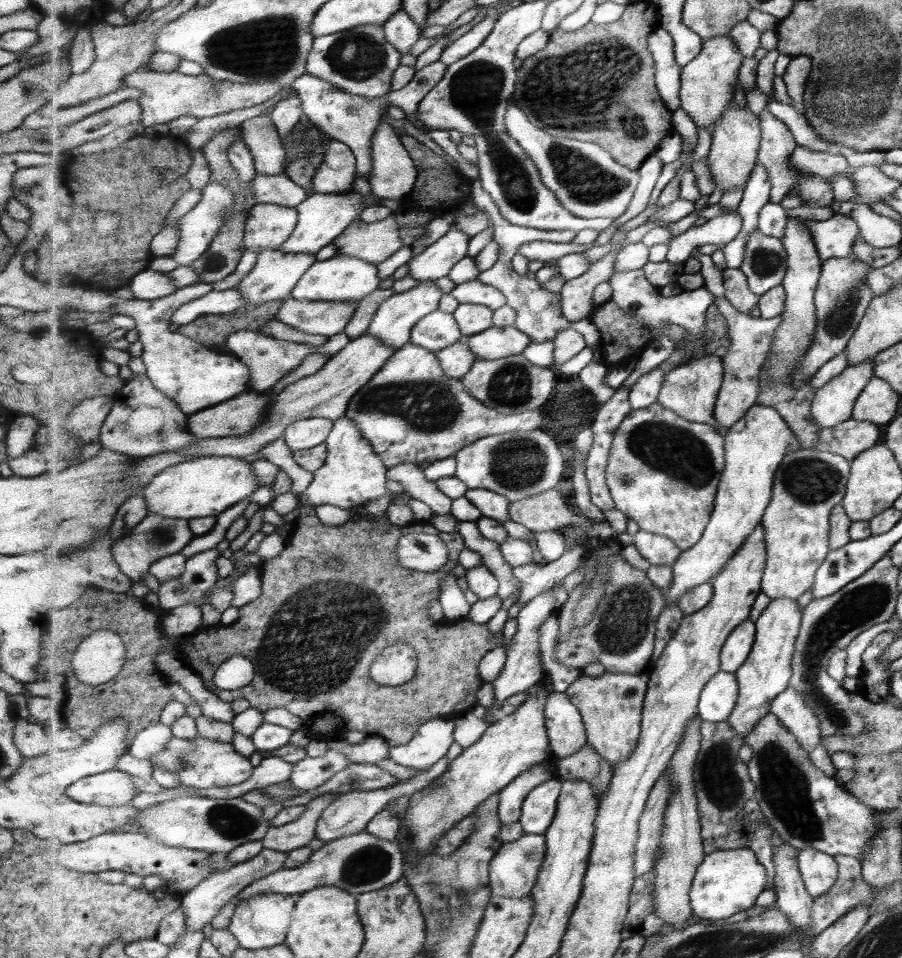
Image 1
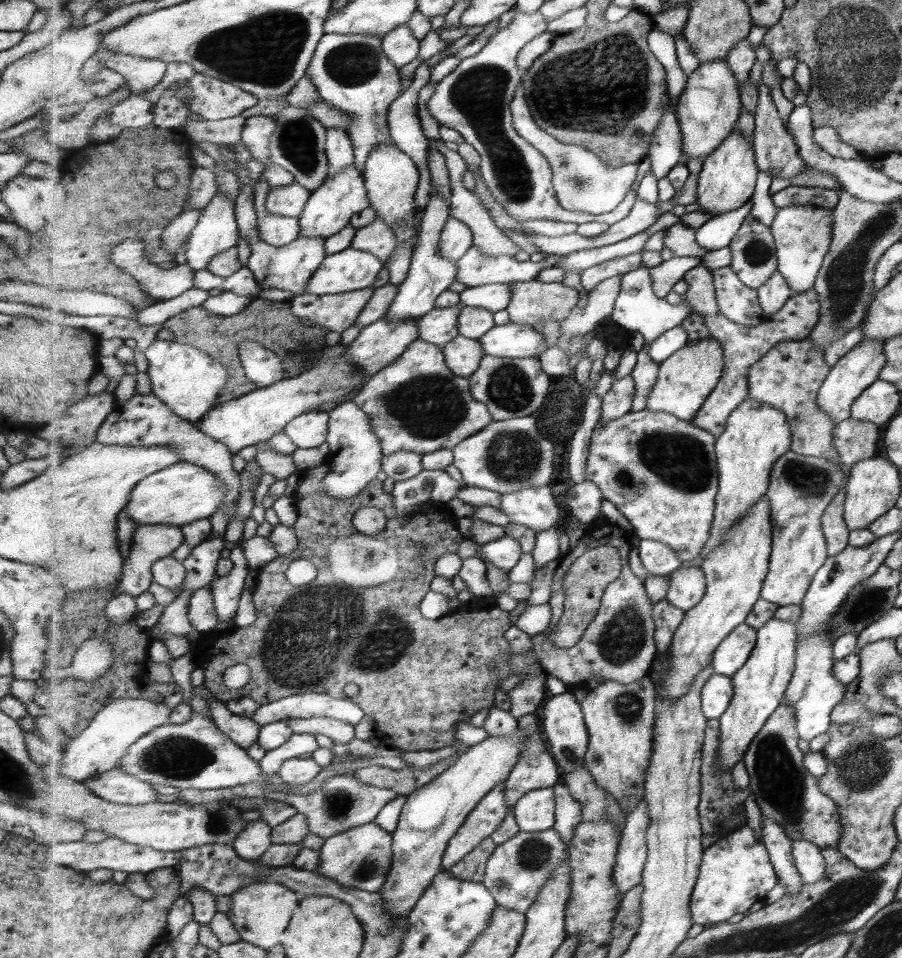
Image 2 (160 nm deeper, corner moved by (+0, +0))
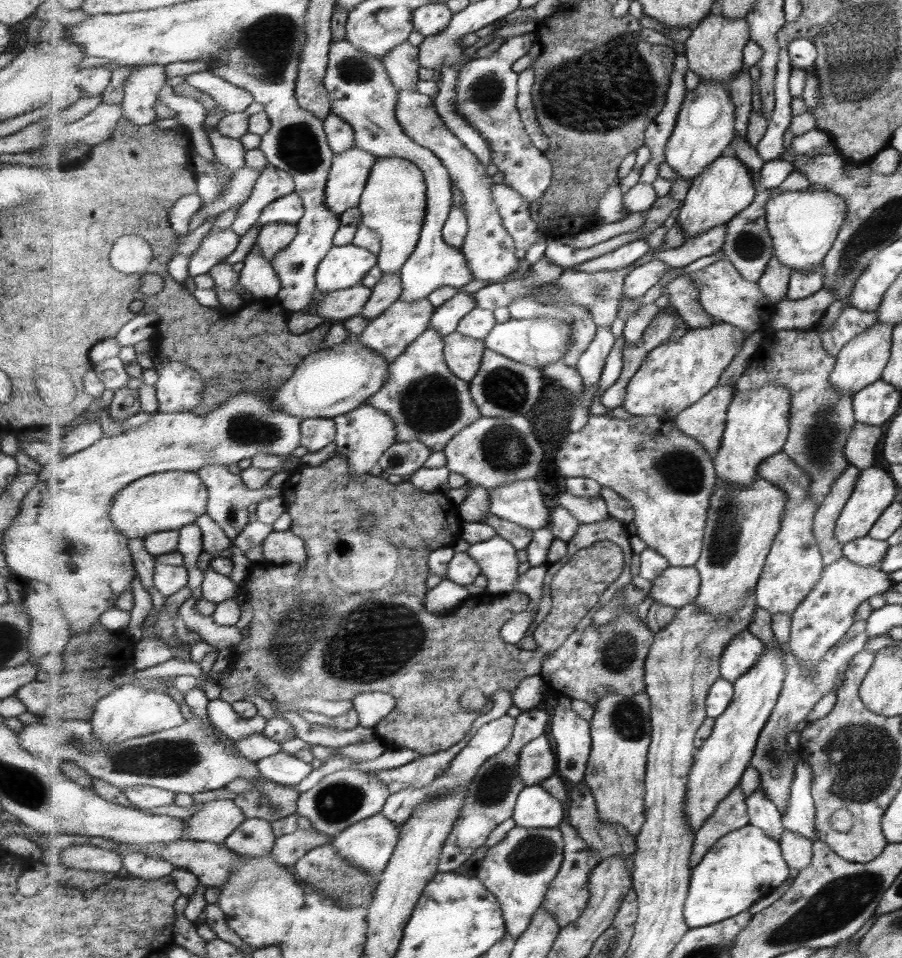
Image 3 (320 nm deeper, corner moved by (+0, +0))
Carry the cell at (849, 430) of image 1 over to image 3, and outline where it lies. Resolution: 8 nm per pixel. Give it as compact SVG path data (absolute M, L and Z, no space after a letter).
M856 422L851 427L845 445L845 458L849 466L859 470L873 467L875 462L875 446L881 438L879 426L871 426Z

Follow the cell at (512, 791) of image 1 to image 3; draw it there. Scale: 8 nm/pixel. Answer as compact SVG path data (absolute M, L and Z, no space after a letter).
M547 735L532 740L520 754L519 774L526 786L541 785L553 774L557 774L558 757L551 750Z

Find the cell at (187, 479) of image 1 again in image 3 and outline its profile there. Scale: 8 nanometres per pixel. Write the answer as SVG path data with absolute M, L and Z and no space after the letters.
M182 471L163 472L135 480L135 483L123 487L118 493L115 496L114 507L111 508L111 521L128 539L135 537L145 539L146 536L156 532L179 531L182 526L193 524L201 516L206 516L210 500L210 489L199 474Z

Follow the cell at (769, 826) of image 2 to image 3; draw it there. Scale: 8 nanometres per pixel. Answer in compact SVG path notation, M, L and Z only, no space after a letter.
M759 787L747 797L750 823L762 828L769 836L780 842L783 832L787 831L782 823L784 817L778 806Z

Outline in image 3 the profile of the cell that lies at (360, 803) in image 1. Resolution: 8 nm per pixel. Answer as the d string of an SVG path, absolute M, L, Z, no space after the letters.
M359 769L339 770L311 790L300 793L297 814L308 818L323 834L336 837L352 824L381 813L391 794L387 783L371 773Z

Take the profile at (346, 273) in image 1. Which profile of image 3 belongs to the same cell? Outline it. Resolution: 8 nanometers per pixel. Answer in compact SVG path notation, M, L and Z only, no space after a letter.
M353 244L334 246L319 265L318 290L330 293L359 286L373 266L378 266L378 256L374 252Z

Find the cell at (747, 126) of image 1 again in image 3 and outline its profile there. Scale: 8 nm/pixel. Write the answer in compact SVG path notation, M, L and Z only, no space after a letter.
M722 155L692 180L675 222L681 225L687 240L729 222L754 202L758 187L750 174L750 168L737 156Z

